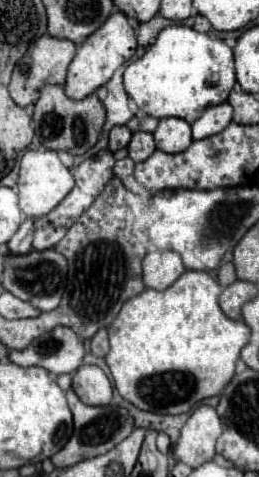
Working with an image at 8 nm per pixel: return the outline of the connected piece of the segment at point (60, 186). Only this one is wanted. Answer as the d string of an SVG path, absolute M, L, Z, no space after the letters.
M37 149L37 151L27 151L21 159L21 171L17 179L17 193L19 193L19 207L23 209L25 215L37 219L53 211L73 189L75 181L71 171L59 161L59 155L49 149Z

